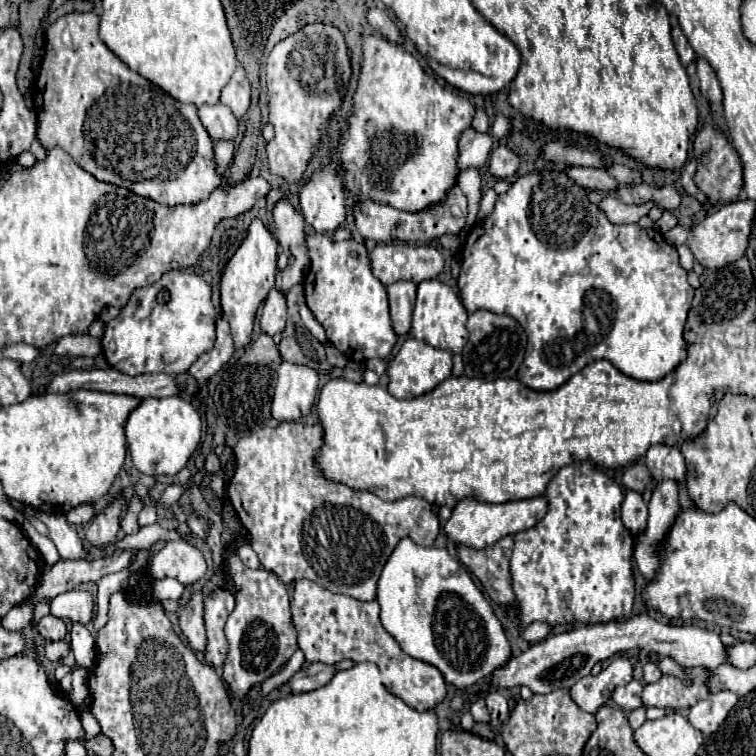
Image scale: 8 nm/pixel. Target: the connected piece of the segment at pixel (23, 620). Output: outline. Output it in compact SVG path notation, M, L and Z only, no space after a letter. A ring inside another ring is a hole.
M21 602L1 620L1 624L7 630L23 630L25 626L31 624L31 620L33 620L33 606L27 602Z

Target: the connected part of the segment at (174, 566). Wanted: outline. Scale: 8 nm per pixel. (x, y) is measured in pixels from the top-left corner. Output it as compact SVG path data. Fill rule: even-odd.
M185 540L167 542L165 548L161 548L147 564L147 574L153 580L175 578L181 584L193 584L201 580L205 576L205 570L207 564L203 554Z

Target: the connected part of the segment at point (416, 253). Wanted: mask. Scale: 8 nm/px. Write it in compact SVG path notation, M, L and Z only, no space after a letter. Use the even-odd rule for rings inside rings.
M375 244L369 250L371 270L379 282L393 284L397 280L413 280L423 282L435 278L443 270L443 256L433 246L407 246L407 244Z

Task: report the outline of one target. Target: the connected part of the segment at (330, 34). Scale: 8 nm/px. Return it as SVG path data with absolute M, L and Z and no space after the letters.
M327 24L305 26L271 50L265 62L265 74L269 88L269 122L275 126L275 138L267 144L269 170L287 182L299 182L323 134L323 124L339 108L349 84L351 66L343 34Z

